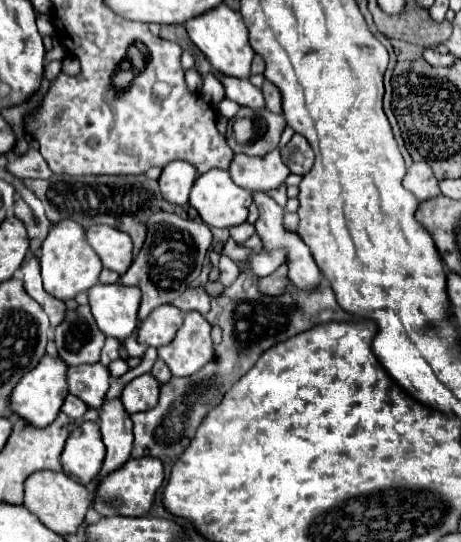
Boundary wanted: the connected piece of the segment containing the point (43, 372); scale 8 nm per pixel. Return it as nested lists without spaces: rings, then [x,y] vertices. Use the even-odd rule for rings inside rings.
[[[43,356],[43,360],[37,364],[35,370],[27,372],[19,384],[13,388],[13,394],[9,396],[9,410],[13,410],[13,416],[27,422],[33,428],[45,428],[49,426],[57,414],[59,408],[67,396],[67,382],[65,382],[65,362],[59,358],[51,358],[51,356]]]

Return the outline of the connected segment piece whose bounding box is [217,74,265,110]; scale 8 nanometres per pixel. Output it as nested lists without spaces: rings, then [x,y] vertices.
[[[217,74],[217,78],[223,82],[227,96],[237,102],[239,106],[249,106],[253,110],[263,110],[265,108],[265,100],[259,88],[255,88],[249,80],[239,80],[239,78],[231,78],[231,76],[221,76]]]

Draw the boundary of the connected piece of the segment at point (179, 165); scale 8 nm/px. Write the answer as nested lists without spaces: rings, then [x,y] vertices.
[[[175,160],[169,162],[159,176],[161,196],[175,206],[185,206],[189,202],[189,192],[195,180],[195,168],[189,162]]]

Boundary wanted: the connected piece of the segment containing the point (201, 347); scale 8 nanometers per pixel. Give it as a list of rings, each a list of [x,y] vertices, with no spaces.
[[[187,312],[173,342],[157,348],[173,376],[191,376],[213,358],[211,324],[199,312]]]

